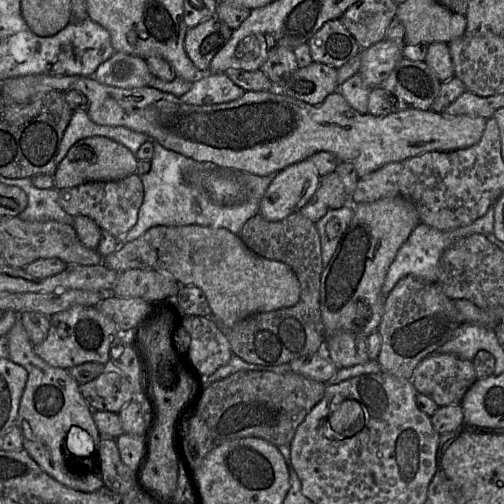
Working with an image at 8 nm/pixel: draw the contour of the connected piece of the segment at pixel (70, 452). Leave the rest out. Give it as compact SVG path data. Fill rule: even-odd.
M19 315L7 333L8 359L27 371L27 381L19 403L15 425L18 427L24 450L53 479L81 492L94 492L104 486L98 467L97 453L100 433L93 421L93 410L79 391L79 383L69 374L68 369L49 365L34 352L34 345L20 320ZM91 461L88 479L74 473L74 462Z

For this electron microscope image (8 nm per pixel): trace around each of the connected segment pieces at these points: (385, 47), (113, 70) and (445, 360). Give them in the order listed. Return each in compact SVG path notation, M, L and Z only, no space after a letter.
M383 39L361 50L359 74L369 88L380 87L403 58L403 46Z
M114 52L108 60L99 65L92 77L101 84L133 89L148 86L152 76L144 58Z
M432 353L414 369L411 382L418 393L426 395L441 407L460 405L465 393L477 379L471 361L453 354Z

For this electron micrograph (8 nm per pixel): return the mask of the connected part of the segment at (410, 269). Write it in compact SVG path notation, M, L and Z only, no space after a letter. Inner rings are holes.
M494 205L487 213L472 223L449 231L441 231L426 224L419 223L411 232L407 240L399 248L393 262L391 263L382 292L385 297L391 292L395 285L404 277L411 275L427 282L436 283L440 276L440 258L450 246L462 238L472 234L487 235L493 232L494 228Z

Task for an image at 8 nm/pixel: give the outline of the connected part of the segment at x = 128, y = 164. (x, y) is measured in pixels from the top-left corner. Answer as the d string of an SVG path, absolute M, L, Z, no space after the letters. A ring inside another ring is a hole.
M104 136L87 137L75 142L53 174L56 189L87 182L120 180L136 172L138 159L125 146Z

